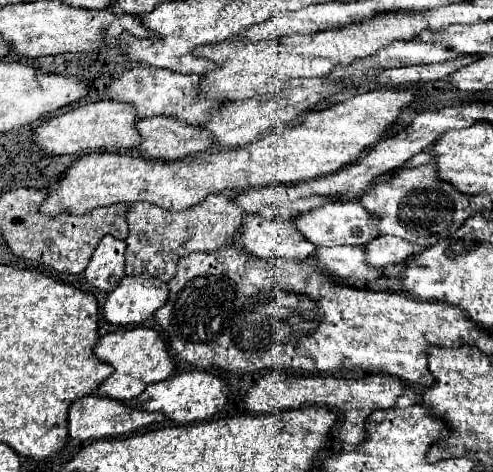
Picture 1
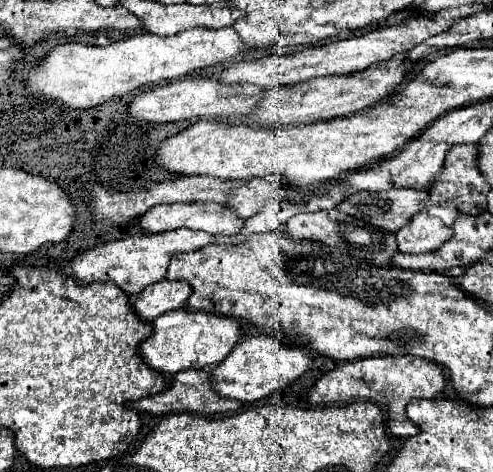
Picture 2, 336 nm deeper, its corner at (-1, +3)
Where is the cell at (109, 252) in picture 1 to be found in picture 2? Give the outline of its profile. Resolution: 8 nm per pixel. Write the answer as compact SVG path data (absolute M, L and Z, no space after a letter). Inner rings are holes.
M205 202L205 204L159 204L149 208L141 218L143 232L163 232L163 230L205 230L209 234L231 236L237 232L245 220L233 216L229 208L221 208L221 204Z

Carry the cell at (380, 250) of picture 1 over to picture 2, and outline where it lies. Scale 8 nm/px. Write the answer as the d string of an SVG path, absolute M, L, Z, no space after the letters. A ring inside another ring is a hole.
M419 212L409 224L405 224L397 232L399 252L405 252L405 254L435 252L451 236L453 236L453 230L449 226L441 224L441 220L437 220L437 216L429 216L425 212Z

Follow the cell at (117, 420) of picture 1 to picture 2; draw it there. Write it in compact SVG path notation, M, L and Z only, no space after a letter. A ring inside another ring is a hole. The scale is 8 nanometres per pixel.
M185 370L185 372L177 372L171 380L171 386L165 388L159 394L153 396L145 396L137 402L131 404L135 410L139 412L149 412L149 414L171 414L171 412L195 412L195 414L203 414L203 416L213 416L213 414L225 414L225 412L235 412L241 410L245 404L237 404L235 400L221 400L221 396L217 396L213 392L213 386L209 384L209 372L205 370Z

